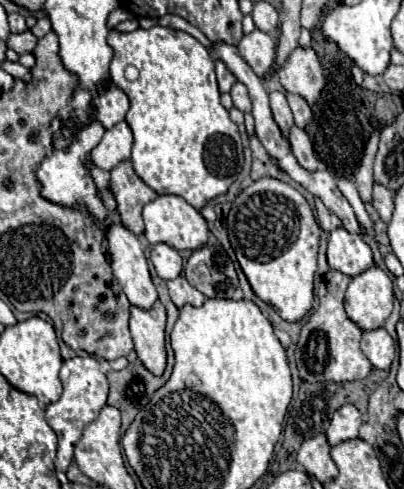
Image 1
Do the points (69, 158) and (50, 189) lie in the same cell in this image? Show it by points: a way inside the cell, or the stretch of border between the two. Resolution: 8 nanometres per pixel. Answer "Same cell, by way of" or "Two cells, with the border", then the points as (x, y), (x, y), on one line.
Same cell, by way of (55, 187)

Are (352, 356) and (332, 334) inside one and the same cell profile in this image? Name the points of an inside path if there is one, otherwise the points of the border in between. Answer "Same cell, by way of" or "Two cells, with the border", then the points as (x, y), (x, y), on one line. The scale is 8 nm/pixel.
Same cell, by way of (337, 349)

